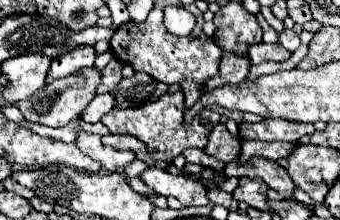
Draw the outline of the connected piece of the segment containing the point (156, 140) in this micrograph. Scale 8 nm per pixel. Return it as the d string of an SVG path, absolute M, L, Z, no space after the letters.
M178 90L174 94L164 94L156 102L148 102L138 108L124 108L124 110L112 110L102 118L102 124L112 134L130 134L138 140L142 140L148 146L148 152L154 160L172 162L178 154L182 154L186 148L204 148L208 142L210 130L220 122L220 114L215 111L201 111L190 124L184 124L184 94Z

